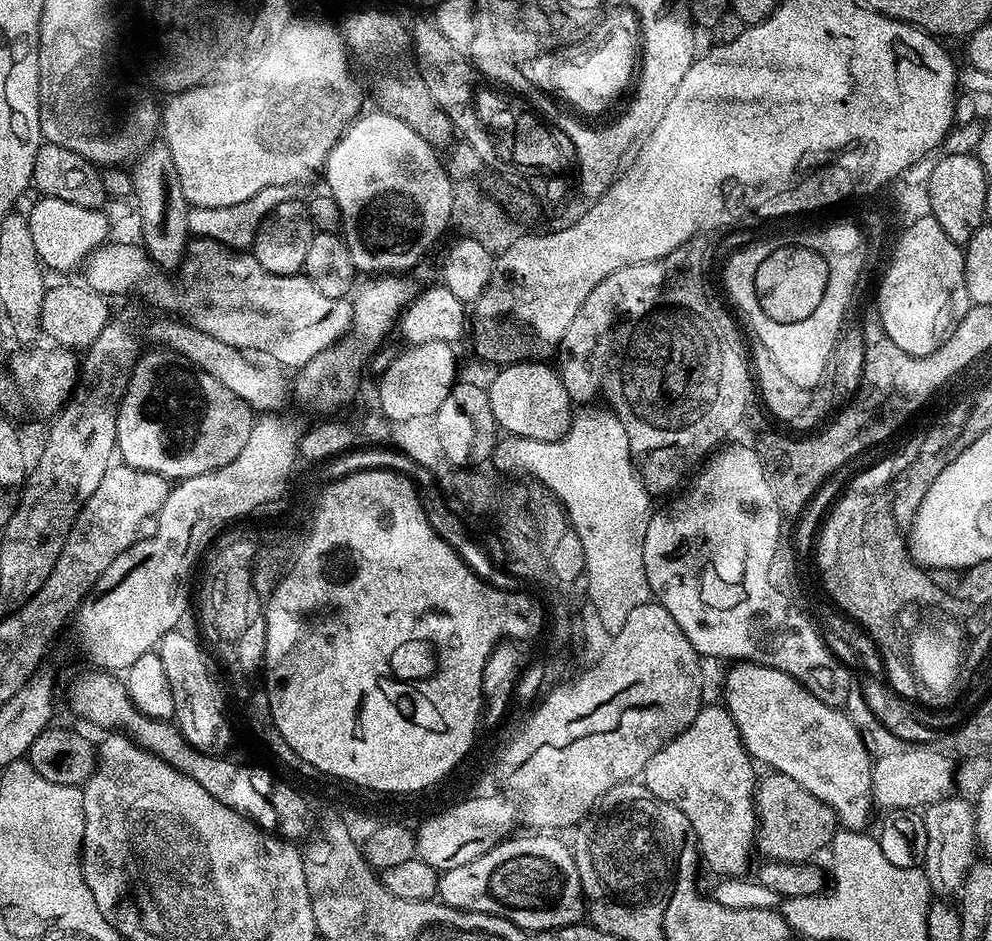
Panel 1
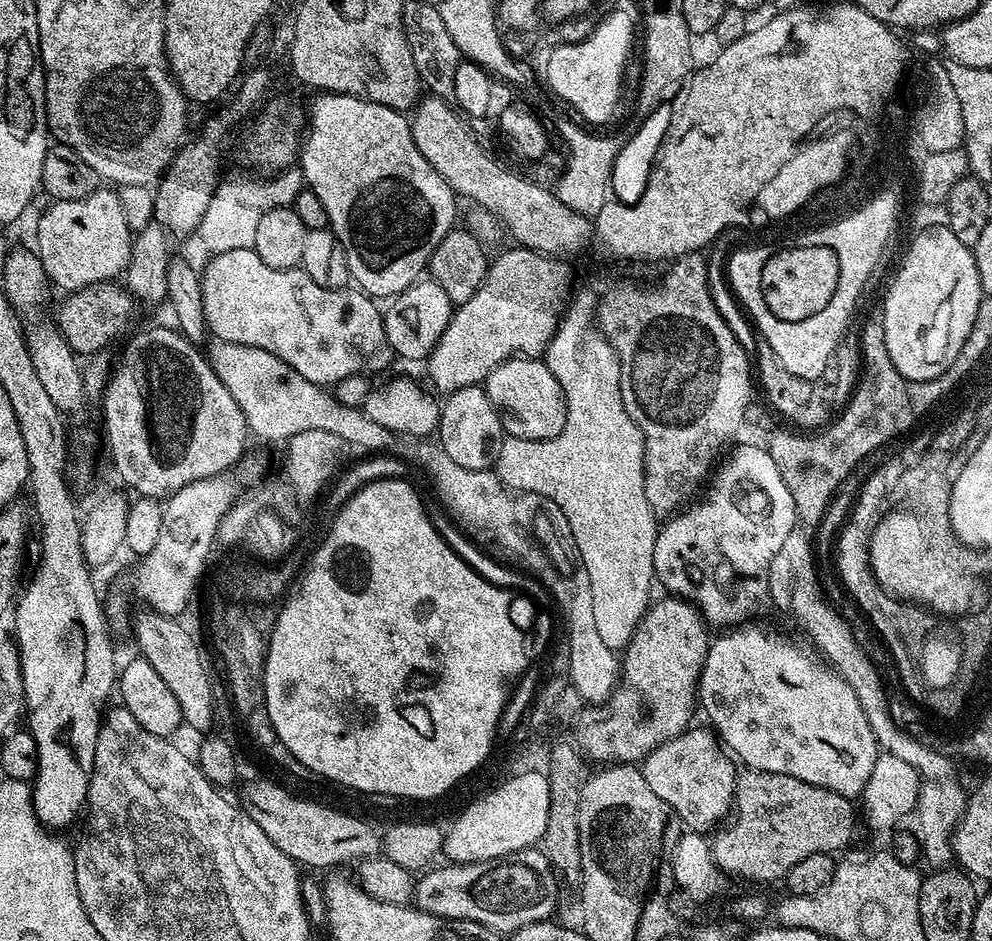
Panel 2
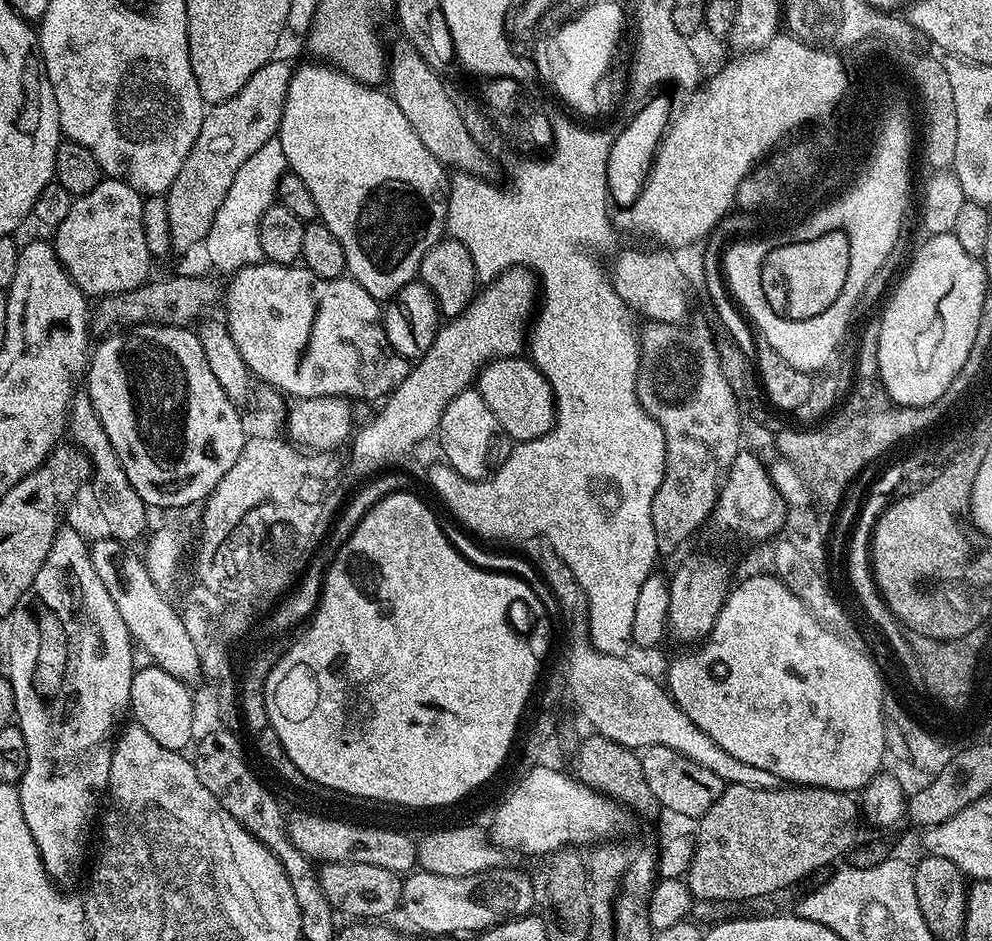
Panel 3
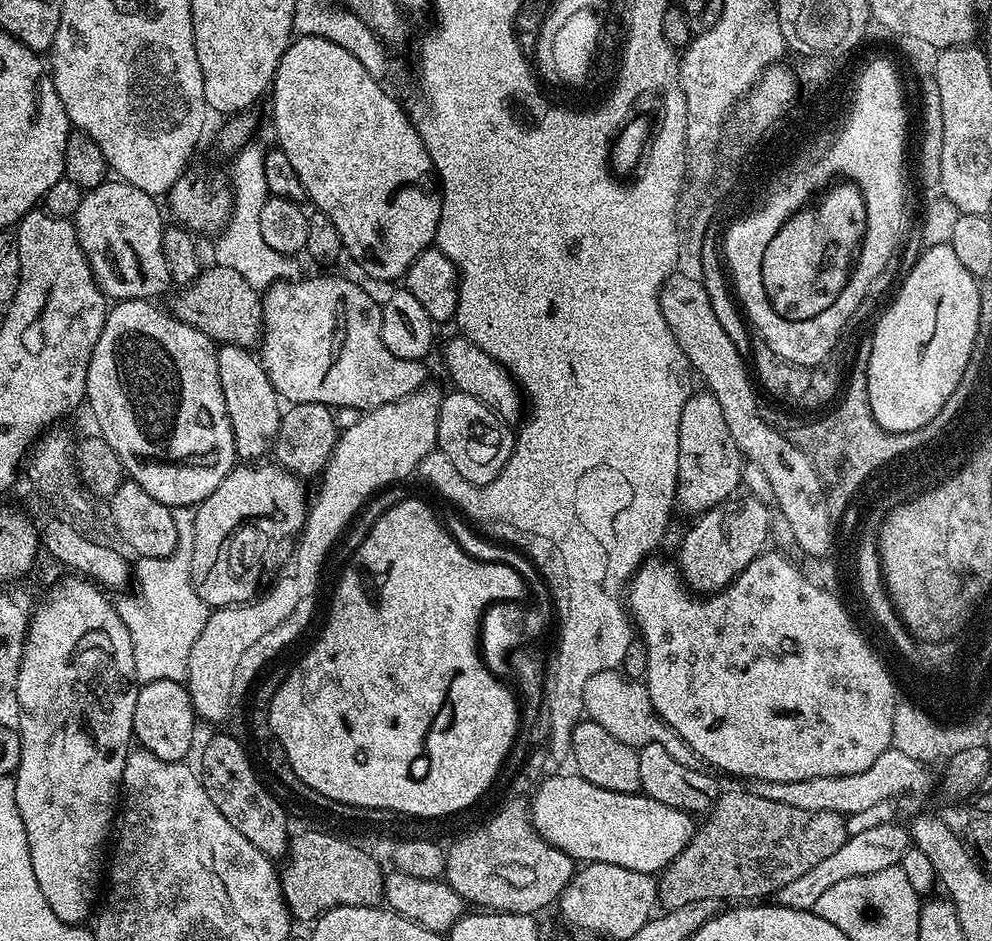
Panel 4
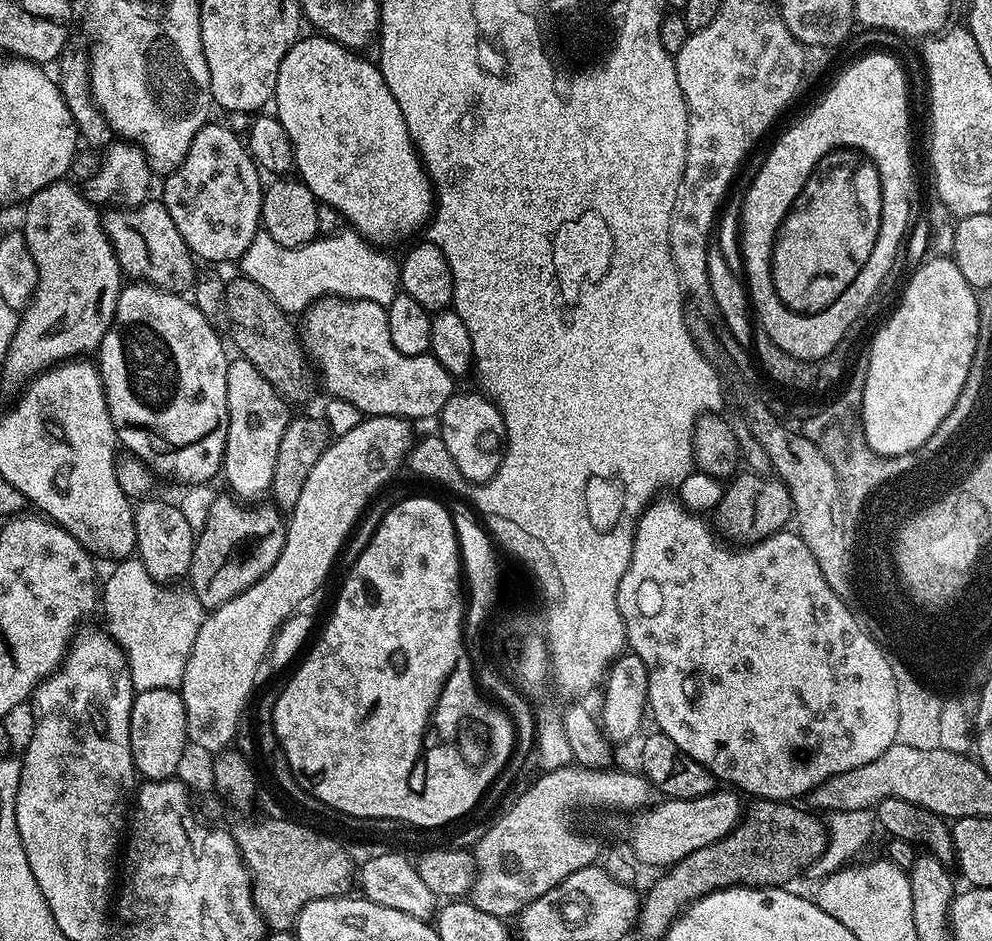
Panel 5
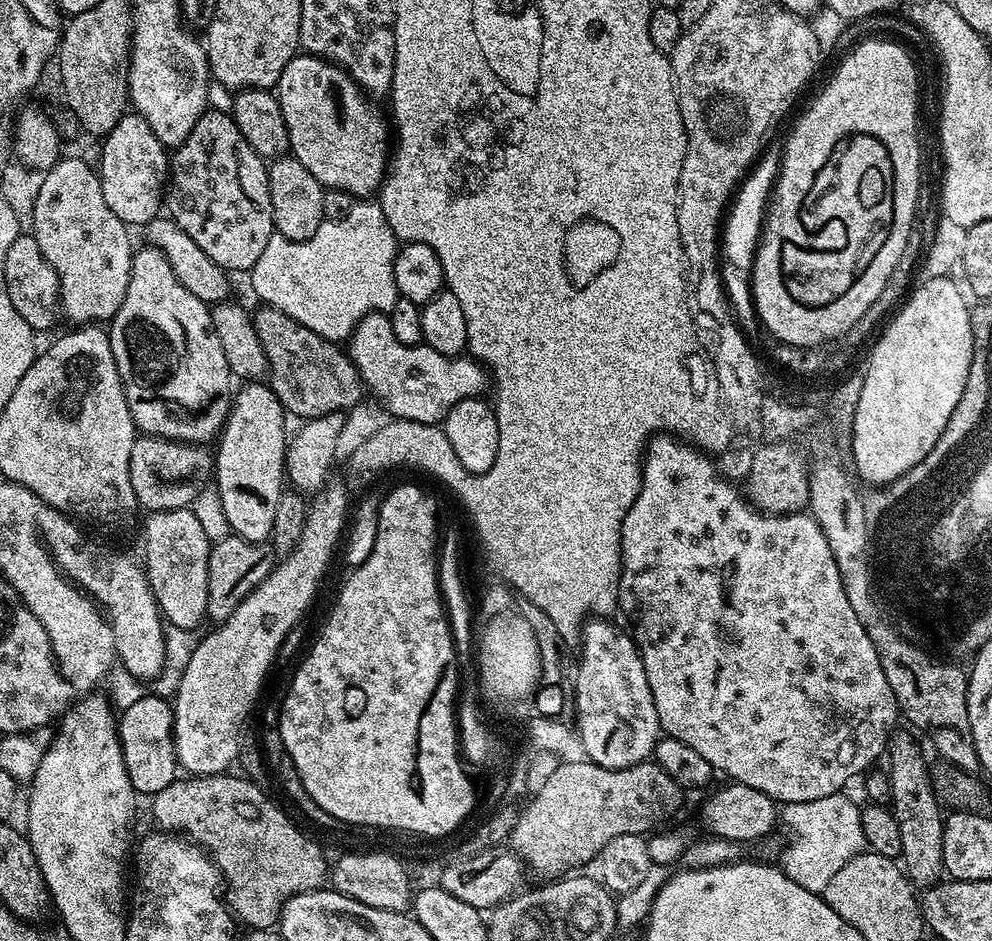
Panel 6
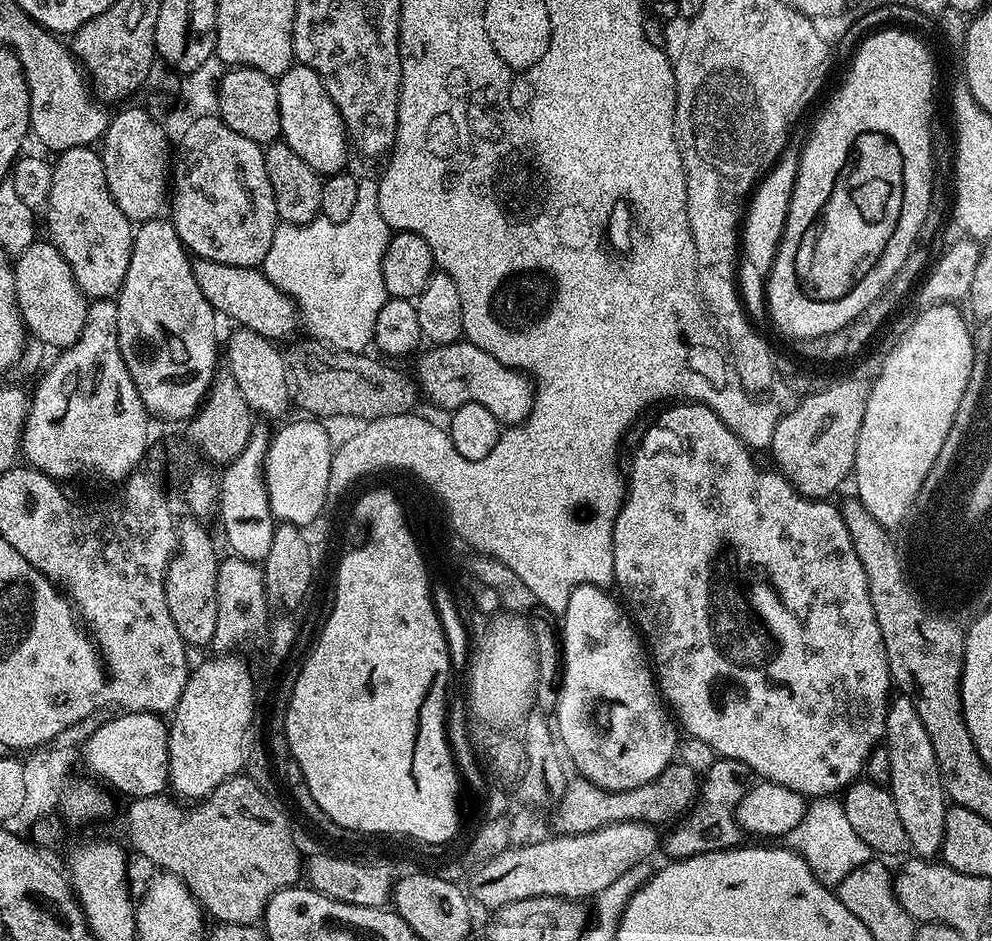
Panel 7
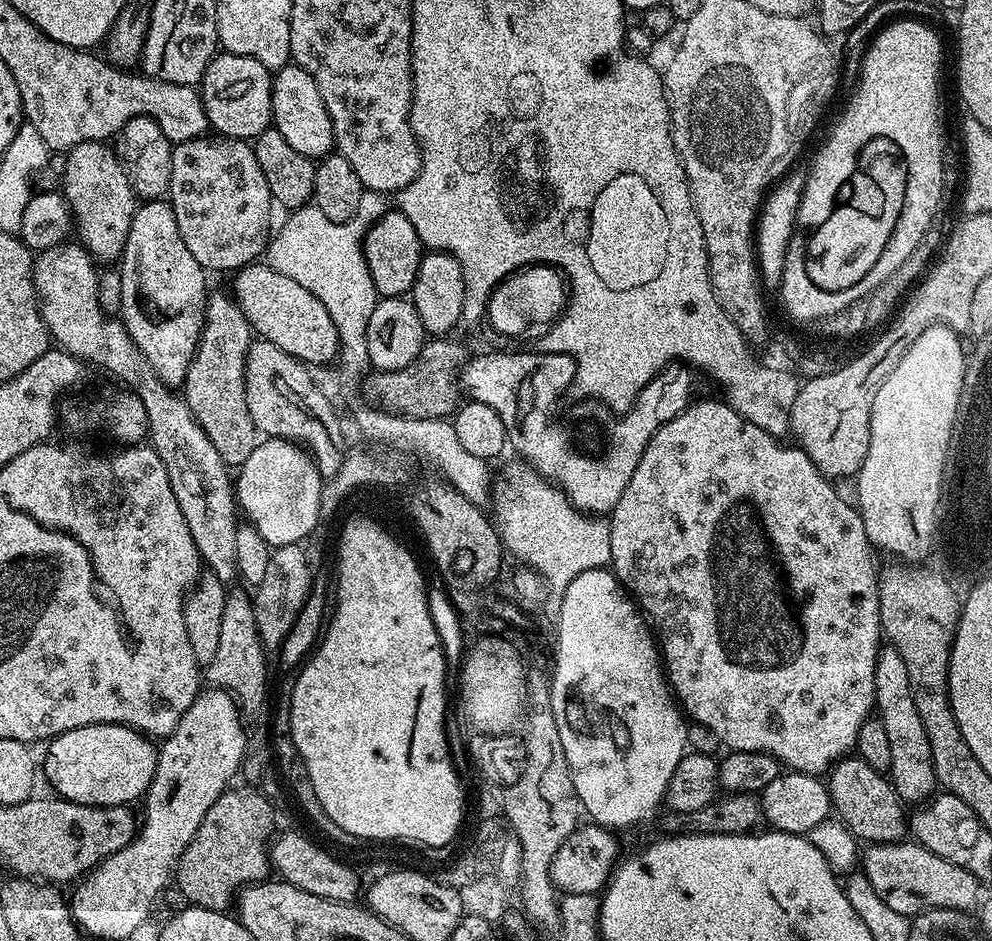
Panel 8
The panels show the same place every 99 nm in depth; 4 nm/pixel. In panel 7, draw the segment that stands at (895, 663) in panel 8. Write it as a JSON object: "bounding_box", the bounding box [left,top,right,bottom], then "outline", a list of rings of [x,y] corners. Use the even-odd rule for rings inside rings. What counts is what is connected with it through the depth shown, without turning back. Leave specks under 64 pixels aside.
{"bounding_box":[883,694,949,858],"outline":[[[896,694],[891,697],[883,743],[890,754],[886,787],[893,796],[899,821],[906,832],[907,847],[916,851],[913,853],[920,858],[939,857],[949,805],[946,803],[938,762],[934,758],[934,746],[930,746],[930,734],[926,734],[926,726],[922,726],[922,718],[918,718],[918,712],[908,696]]]}

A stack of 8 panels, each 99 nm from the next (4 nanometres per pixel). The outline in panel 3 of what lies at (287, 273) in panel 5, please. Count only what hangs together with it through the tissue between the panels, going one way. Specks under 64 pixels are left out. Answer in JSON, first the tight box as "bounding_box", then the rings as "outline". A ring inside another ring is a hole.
{"bounding_box":[202,138,289,274],"outline":[[[279,138],[266,142],[246,162],[242,162],[242,170],[234,174],[234,182],[230,182],[230,190],[226,190],[226,198],[222,198],[222,206],[218,206],[218,214],[214,214],[214,222],[210,226],[210,234],[206,234],[202,252],[220,272],[235,274],[239,268],[258,264],[264,260],[260,245],[260,223],[262,214],[272,207],[276,200],[276,191],[280,179],[289,171],[286,154],[282,154],[282,142]]]}

